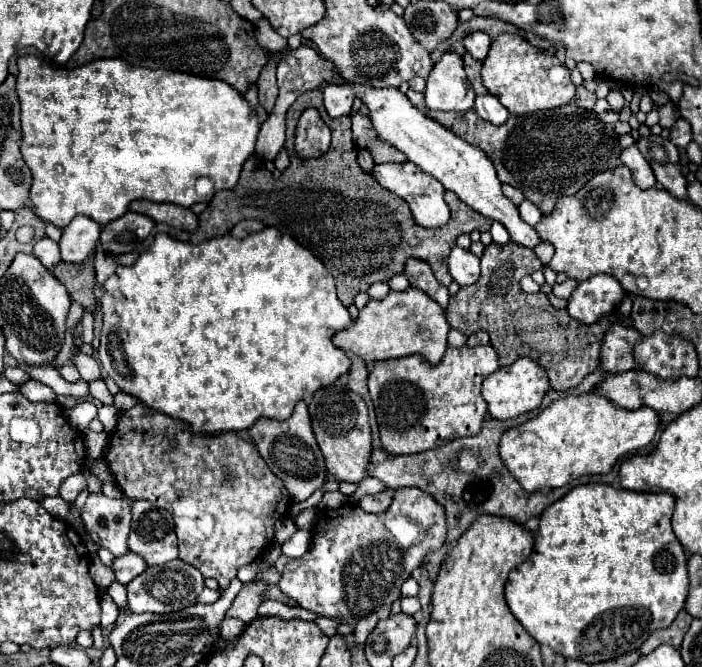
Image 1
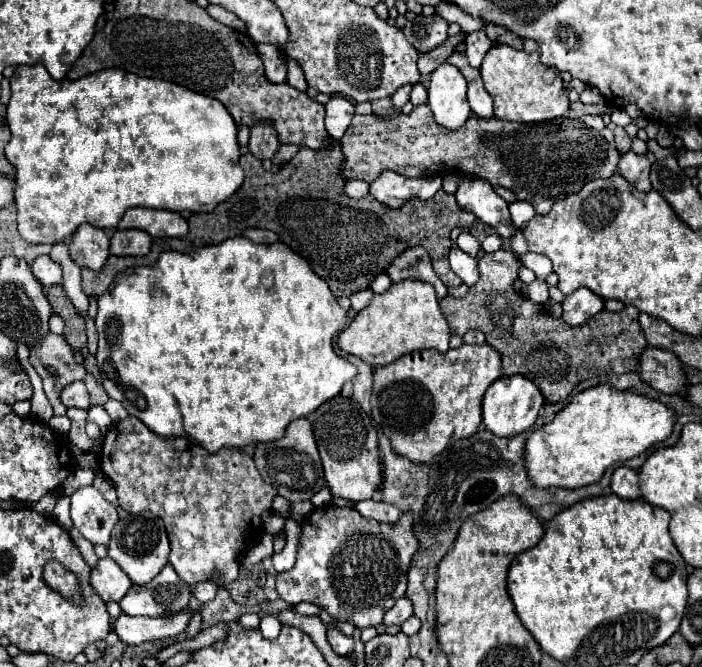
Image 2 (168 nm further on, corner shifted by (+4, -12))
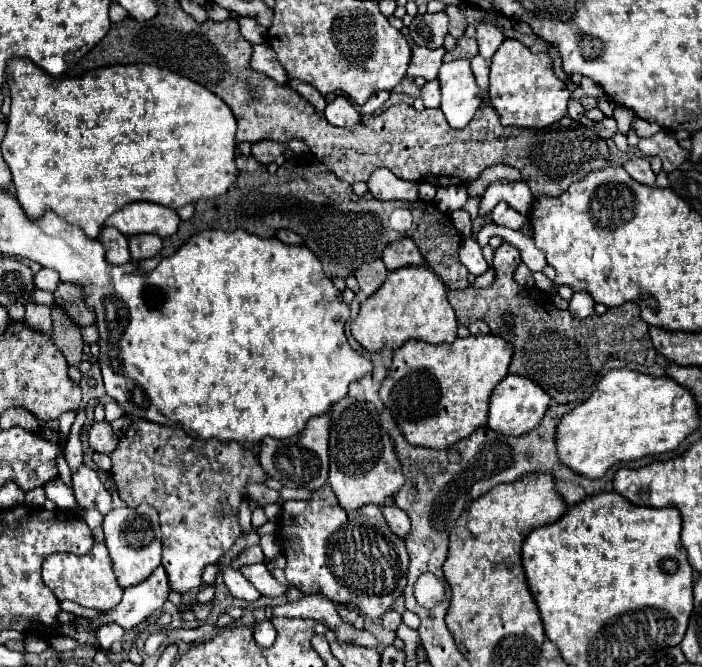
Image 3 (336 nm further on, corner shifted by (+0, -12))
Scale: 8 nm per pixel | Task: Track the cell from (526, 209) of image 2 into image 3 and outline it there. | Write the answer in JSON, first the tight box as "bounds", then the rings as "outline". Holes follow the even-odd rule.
{"bounds":[479,180,533,216],"outline":[[[497,180],[485,188],[485,192],[481,196],[481,204],[479,204],[479,214],[481,216],[491,214],[491,210],[499,202],[507,202],[517,212],[529,214],[531,204],[533,204],[533,196],[531,196],[531,190],[527,188],[525,180],[519,180],[519,182]]]}

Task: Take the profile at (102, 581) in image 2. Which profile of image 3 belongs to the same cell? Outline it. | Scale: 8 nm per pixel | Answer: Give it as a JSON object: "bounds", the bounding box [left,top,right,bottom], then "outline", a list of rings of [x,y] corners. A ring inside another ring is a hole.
{"bounds":[43,542,123,612],"outline":[[[95,542],[95,546],[91,548],[91,552],[87,552],[87,556],[51,554],[43,564],[43,582],[53,590],[53,594],[59,600],[73,600],[79,606],[103,612],[115,608],[123,596],[123,590],[119,588],[111,568],[107,546],[103,542]]]}

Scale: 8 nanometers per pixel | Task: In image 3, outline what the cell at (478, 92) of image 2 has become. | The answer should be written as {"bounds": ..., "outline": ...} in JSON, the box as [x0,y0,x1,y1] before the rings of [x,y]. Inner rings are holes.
{"bounds":[471,54,491,90],"outline":[[[479,54],[471,60],[471,68],[473,68],[473,74],[475,74],[477,86],[481,90],[485,90],[489,86],[489,66],[491,66],[491,62],[483,60],[483,56],[479,56]]]}

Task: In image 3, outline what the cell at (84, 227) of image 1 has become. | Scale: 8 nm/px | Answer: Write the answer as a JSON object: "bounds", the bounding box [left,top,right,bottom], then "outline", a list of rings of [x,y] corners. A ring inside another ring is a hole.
{"bounds":[99,228,131,264],"outline":[[[103,228],[99,240],[105,244],[109,264],[125,264],[127,260],[131,260],[127,236],[123,236],[117,228]]]}

